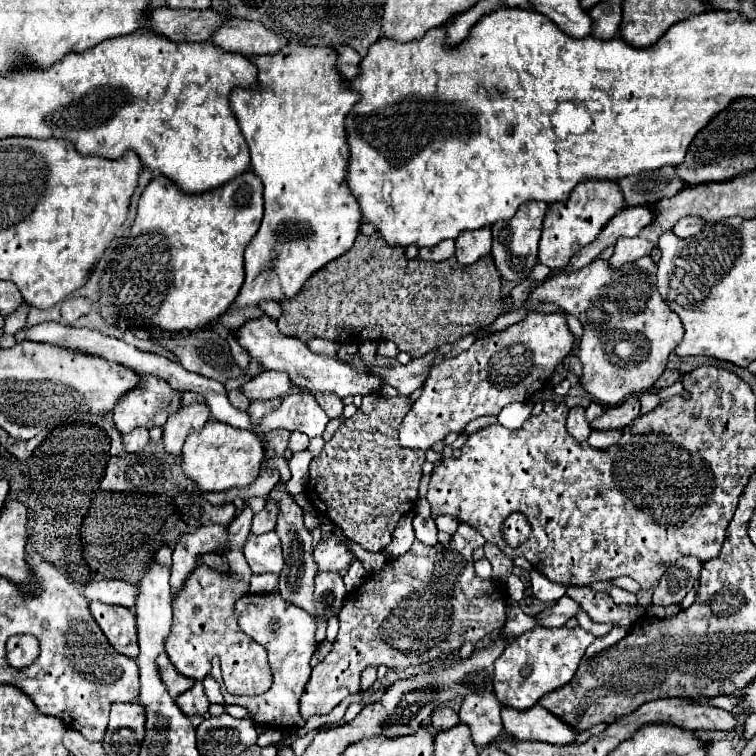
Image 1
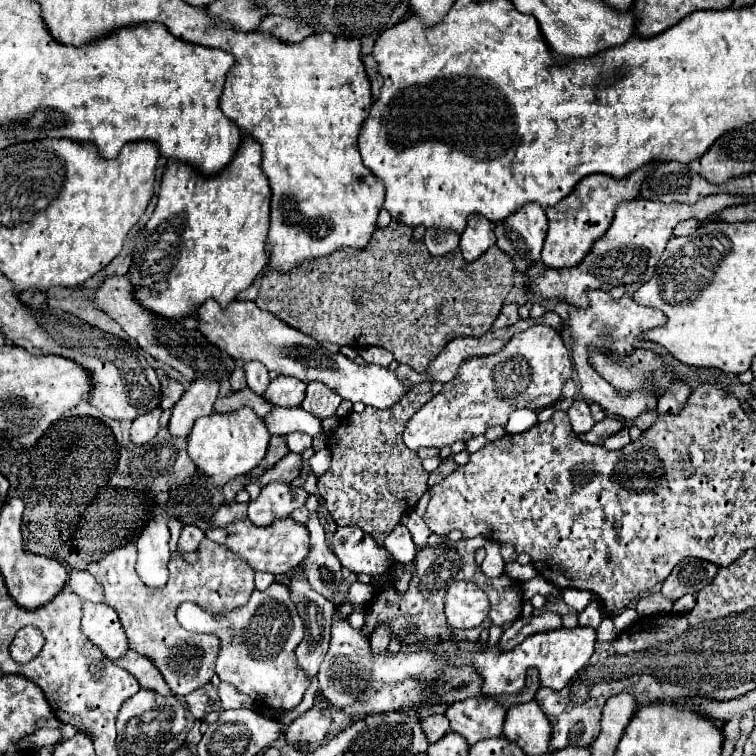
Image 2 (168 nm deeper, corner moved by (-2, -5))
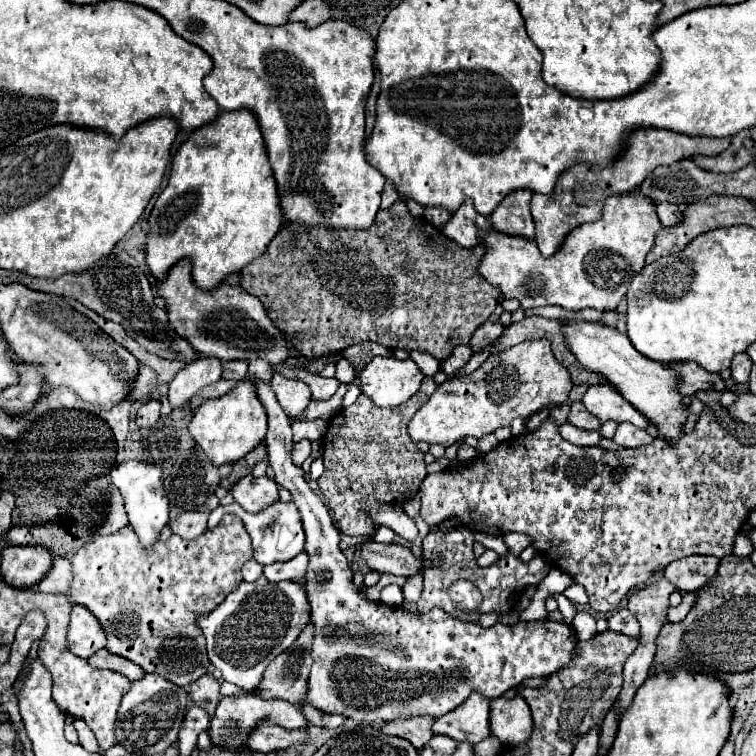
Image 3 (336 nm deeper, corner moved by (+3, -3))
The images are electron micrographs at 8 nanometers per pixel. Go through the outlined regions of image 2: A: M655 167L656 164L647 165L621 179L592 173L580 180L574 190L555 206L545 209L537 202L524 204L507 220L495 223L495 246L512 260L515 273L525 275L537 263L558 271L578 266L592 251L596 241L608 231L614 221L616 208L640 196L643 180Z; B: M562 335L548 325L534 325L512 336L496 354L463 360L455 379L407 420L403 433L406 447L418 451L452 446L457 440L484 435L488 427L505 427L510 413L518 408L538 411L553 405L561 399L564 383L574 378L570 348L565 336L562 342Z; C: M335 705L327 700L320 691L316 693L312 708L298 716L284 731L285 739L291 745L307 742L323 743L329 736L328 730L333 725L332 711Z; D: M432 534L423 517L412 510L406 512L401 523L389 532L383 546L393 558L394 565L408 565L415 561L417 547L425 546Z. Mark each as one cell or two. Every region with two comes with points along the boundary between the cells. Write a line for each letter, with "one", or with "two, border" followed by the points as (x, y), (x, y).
A: two, border (545, 209), (544, 213), (548, 224), (540, 250), (541, 262)
B: one
C: one
D: two, border (400, 523), (407, 529), (412, 541), (417, 546)

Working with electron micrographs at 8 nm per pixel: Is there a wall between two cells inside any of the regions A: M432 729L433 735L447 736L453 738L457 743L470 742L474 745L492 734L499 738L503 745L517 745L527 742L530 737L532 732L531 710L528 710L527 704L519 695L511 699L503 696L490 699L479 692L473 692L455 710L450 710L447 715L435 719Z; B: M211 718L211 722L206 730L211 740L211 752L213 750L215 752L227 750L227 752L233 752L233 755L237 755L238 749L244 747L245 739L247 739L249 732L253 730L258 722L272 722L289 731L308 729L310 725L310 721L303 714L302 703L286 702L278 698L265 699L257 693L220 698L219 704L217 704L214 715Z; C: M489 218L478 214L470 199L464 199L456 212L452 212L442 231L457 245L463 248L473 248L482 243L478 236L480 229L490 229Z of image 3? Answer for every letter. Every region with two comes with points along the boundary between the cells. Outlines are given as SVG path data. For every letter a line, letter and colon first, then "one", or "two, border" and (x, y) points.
A: two, border (490, 699), (488, 701), (488, 723), (491, 733)
B: one
C: one

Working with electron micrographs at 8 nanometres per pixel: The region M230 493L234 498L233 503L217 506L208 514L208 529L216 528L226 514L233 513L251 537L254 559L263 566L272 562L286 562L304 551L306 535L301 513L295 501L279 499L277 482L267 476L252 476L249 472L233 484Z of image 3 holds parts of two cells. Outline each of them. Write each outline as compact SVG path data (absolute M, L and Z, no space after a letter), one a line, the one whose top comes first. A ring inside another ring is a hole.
M251 472L237 480L230 493L243 510L251 513L260 512L280 500L277 482L267 476L252 476Z
M280 499L256 513L243 510L235 501L228 506L220 505L208 514L208 529L216 528L222 518L226 517L226 514L232 513L236 518L239 518L245 531L251 537L253 557L259 564L266 566L272 562L286 562L304 551L306 535L301 513L299 513L295 501Z

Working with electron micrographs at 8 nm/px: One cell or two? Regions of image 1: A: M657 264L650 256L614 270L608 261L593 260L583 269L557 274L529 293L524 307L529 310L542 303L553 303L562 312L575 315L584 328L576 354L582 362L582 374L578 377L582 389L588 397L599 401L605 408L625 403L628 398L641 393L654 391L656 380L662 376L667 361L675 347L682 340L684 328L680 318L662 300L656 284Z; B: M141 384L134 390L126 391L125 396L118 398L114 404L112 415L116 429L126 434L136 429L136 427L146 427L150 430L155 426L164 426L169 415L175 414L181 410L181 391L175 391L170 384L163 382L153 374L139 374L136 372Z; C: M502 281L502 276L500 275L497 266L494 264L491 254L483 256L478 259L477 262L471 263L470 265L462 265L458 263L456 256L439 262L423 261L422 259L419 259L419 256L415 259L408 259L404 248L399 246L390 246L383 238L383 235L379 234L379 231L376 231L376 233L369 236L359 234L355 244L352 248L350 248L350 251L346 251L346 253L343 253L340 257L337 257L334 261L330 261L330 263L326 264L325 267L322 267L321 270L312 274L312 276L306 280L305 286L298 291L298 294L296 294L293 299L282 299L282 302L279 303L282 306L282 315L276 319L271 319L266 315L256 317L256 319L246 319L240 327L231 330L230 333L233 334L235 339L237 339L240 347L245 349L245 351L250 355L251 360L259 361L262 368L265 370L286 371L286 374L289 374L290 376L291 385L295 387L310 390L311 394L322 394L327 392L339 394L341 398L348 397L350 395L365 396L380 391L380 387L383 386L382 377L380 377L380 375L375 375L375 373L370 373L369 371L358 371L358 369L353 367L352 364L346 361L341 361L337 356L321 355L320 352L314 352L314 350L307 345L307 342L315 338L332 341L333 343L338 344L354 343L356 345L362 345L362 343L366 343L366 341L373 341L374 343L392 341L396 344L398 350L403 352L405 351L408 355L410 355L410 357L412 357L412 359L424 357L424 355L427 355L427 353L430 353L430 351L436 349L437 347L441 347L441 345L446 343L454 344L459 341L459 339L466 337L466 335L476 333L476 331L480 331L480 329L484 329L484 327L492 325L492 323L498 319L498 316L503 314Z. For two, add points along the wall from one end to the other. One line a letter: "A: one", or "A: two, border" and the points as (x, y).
A: one
B: one
C: two, border (275, 319), (277, 327), (284, 334), (297, 337), (306, 342)

